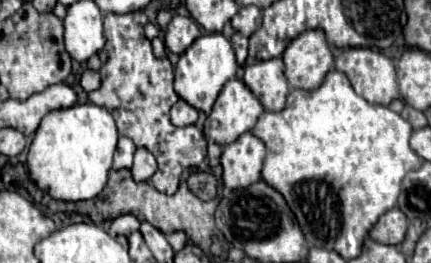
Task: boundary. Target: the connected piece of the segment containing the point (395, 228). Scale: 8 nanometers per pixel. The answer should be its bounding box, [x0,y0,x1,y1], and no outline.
[370,207,408,245]

